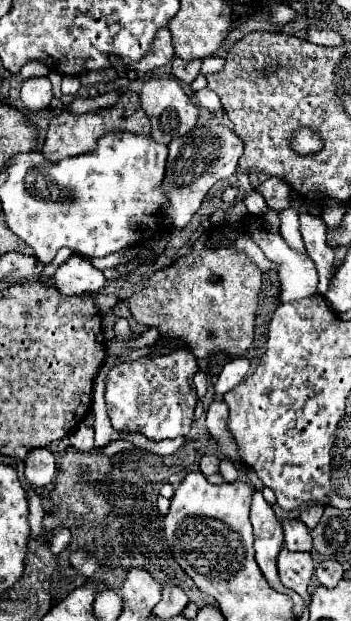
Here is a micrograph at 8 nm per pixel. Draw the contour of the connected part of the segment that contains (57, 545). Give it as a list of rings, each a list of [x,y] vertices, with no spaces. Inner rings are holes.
[[[60,530],[54,540],[52,540],[52,552],[54,554],[60,554],[60,552],[66,552],[70,546],[70,532],[68,530]]]

